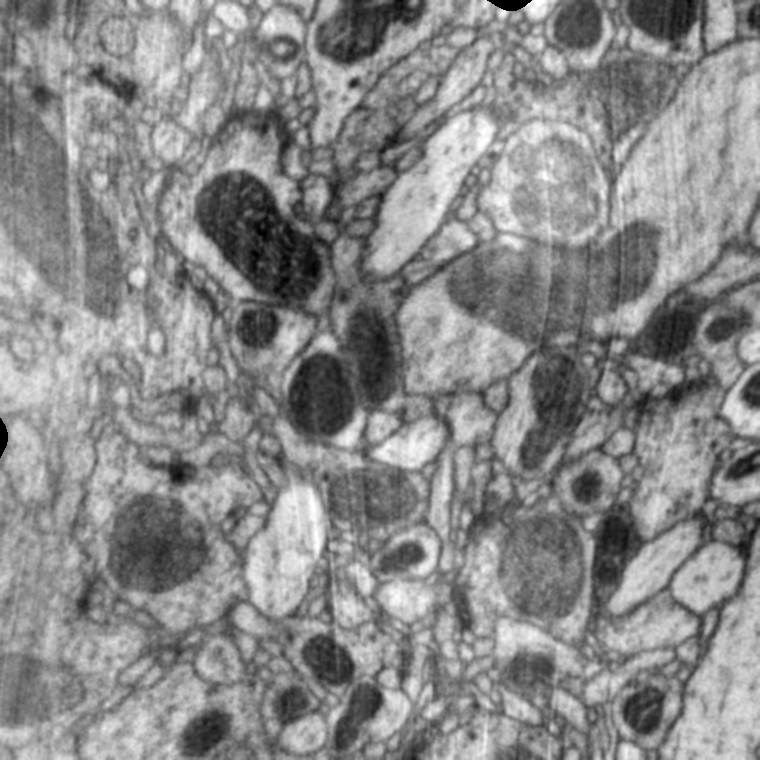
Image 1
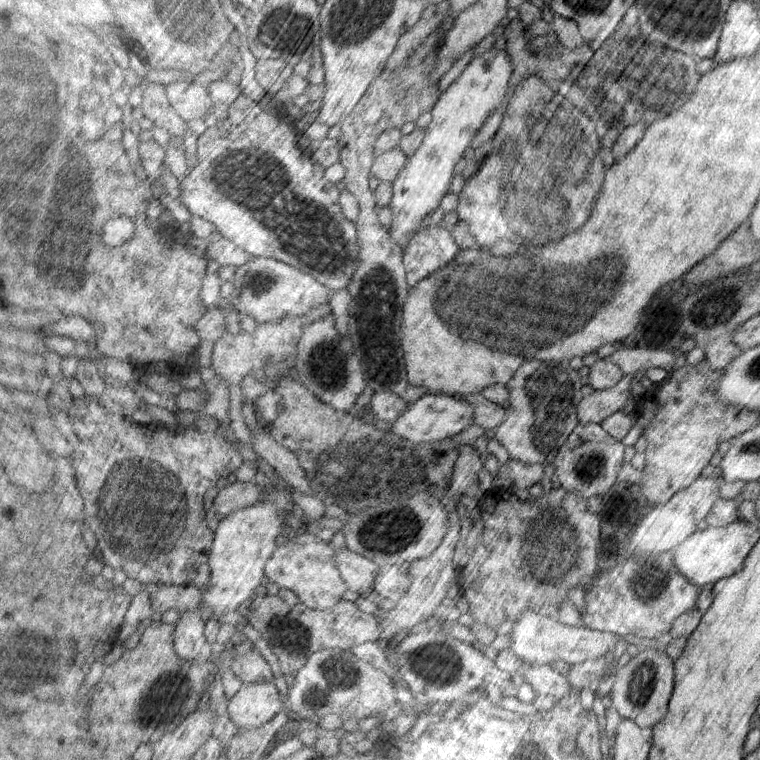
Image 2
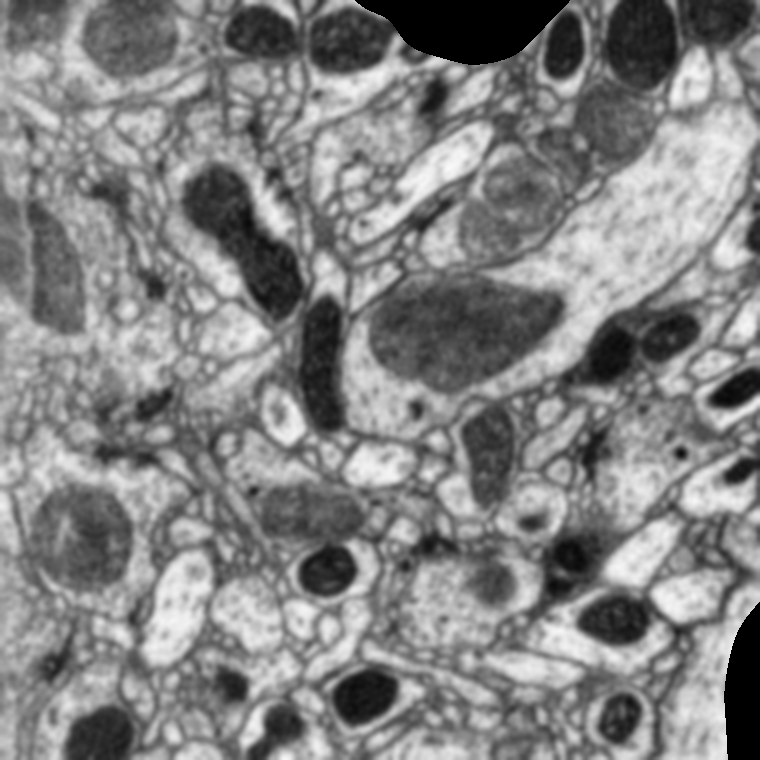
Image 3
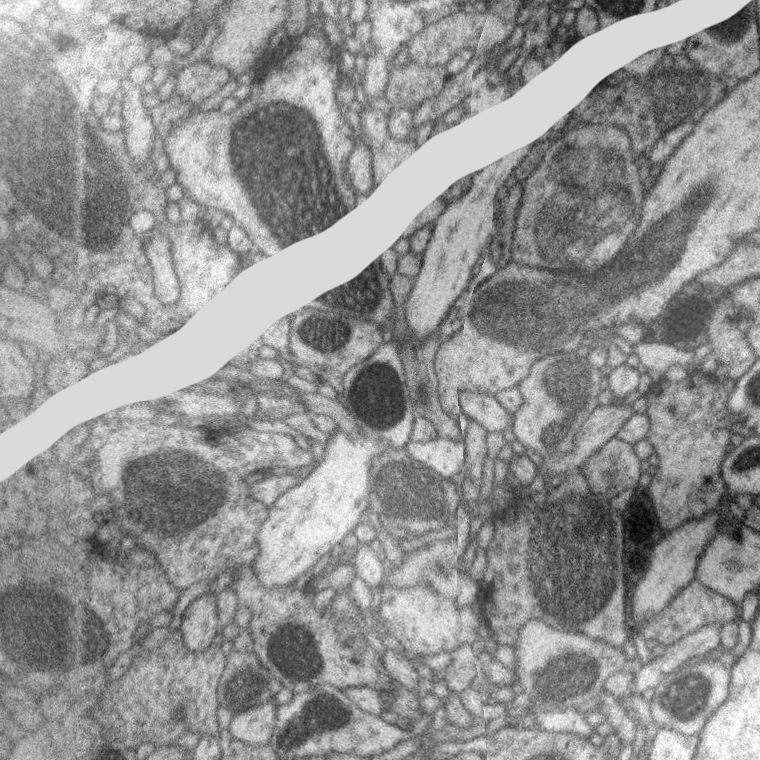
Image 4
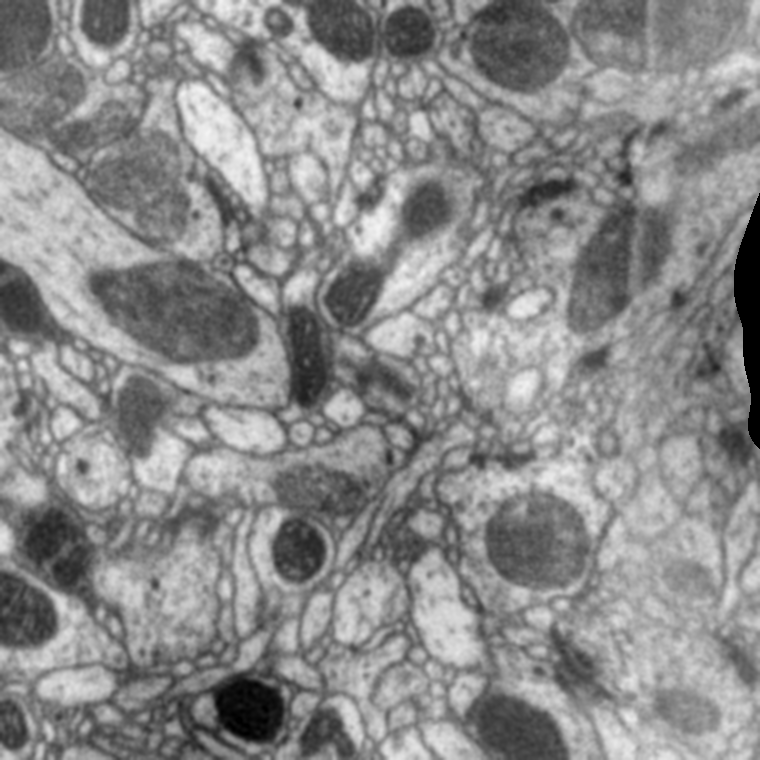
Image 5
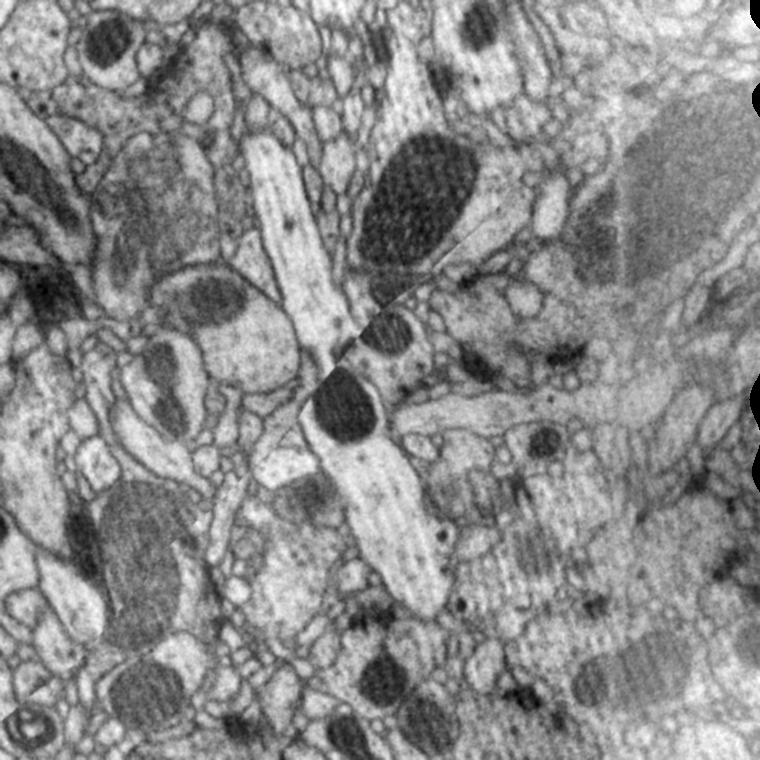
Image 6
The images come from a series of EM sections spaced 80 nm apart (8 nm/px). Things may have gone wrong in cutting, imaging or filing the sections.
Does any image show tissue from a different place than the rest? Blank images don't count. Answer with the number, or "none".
none

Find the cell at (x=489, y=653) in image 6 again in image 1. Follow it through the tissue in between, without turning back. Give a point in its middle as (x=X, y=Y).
(x=221, y=661)

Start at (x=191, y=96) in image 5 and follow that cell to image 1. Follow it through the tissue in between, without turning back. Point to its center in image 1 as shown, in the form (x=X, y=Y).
(x=418, y=203)

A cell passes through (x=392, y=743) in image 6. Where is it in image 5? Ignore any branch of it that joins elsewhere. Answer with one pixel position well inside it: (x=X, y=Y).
(x=401, y=753)

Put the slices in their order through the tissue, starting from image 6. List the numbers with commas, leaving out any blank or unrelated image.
6, 4, 1, 2, 3, 5

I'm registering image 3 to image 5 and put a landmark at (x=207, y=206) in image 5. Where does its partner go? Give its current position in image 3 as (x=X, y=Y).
(x=446, y=216)

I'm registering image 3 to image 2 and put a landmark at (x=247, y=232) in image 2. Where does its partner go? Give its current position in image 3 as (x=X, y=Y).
(x=215, y=268)

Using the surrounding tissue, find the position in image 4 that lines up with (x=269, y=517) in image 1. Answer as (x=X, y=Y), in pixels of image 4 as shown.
(x=306, y=482)

